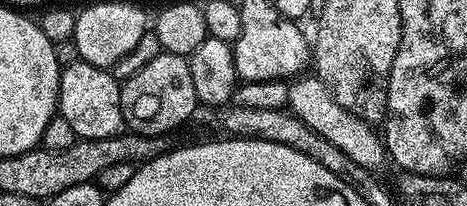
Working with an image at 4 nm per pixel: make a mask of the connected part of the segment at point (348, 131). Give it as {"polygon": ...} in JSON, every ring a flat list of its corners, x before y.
{"polygon":[[304,75,291,84,289,108,295,113,298,120,305,122,305,126,317,130,317,134,321,134,329,142,333,142,333,146,337,146,337,150,345,150,345,154,349,154,349,158,353,158,353,162,357,162,357,166,379,170,383,160,385,161,384,139,375,134,374,127,338,105,331,96,330,90,317,75]]}

